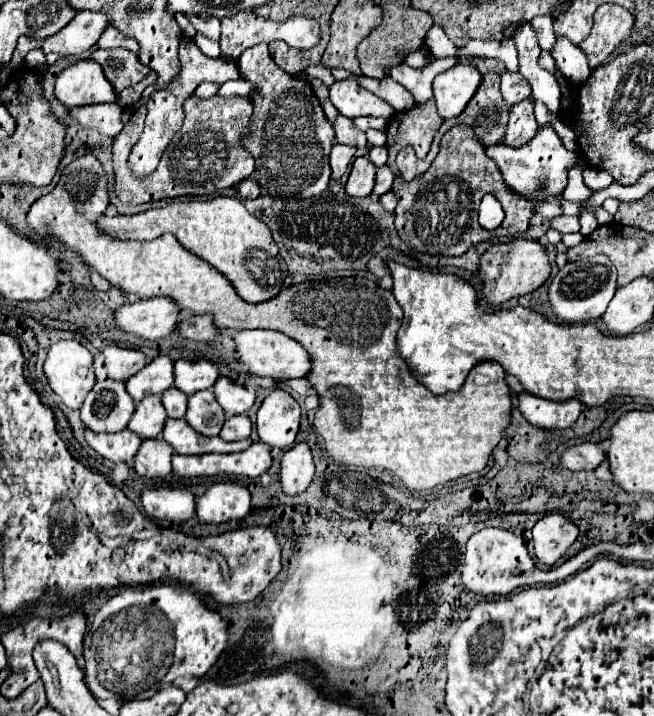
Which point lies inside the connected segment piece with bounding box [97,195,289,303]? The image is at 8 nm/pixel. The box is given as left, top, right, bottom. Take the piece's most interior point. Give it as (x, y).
(221, 231)

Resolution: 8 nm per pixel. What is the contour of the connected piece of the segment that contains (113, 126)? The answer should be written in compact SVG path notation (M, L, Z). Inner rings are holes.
M101 103L87 107L71 107L69 115L87 129L95 129L103 135L115 137L123 127L121 111L123 109L117 103Z

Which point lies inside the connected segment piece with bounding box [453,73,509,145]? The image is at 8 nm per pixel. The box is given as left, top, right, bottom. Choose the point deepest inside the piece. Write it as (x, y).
(487, 113)

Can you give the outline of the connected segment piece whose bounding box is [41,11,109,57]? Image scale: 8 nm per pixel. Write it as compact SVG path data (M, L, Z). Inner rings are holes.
M79 11L69 25L65 25L59 33L47 37L41 49L45 49L45 53L53 51L61 57L79 57L97 43L107 25L109 21L101 13Z

